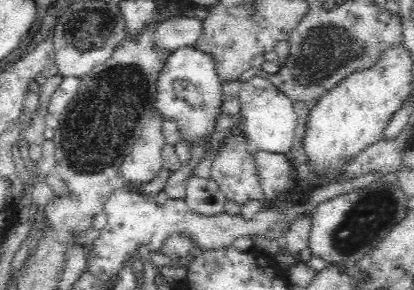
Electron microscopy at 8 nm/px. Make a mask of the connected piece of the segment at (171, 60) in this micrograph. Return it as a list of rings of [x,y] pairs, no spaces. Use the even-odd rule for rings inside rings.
[[[191,46],[176,49],[174,52],[168,53],[167,57],[160,62],[159,69],[156,71],[156,93],[154,107],[157,108],[164,119],[170,119],[177,125],[179,129],[179,140],[183,141],[191,152],[191,159],[188,163],[196,165],[200,163],[207,149],[211,149],[211,141],[217,131],[217,117],[231,119],[233,115],[226,115],[221,109],[223,105],[222,83],[216,73],[215,62],[208,53],[203,53]]]

